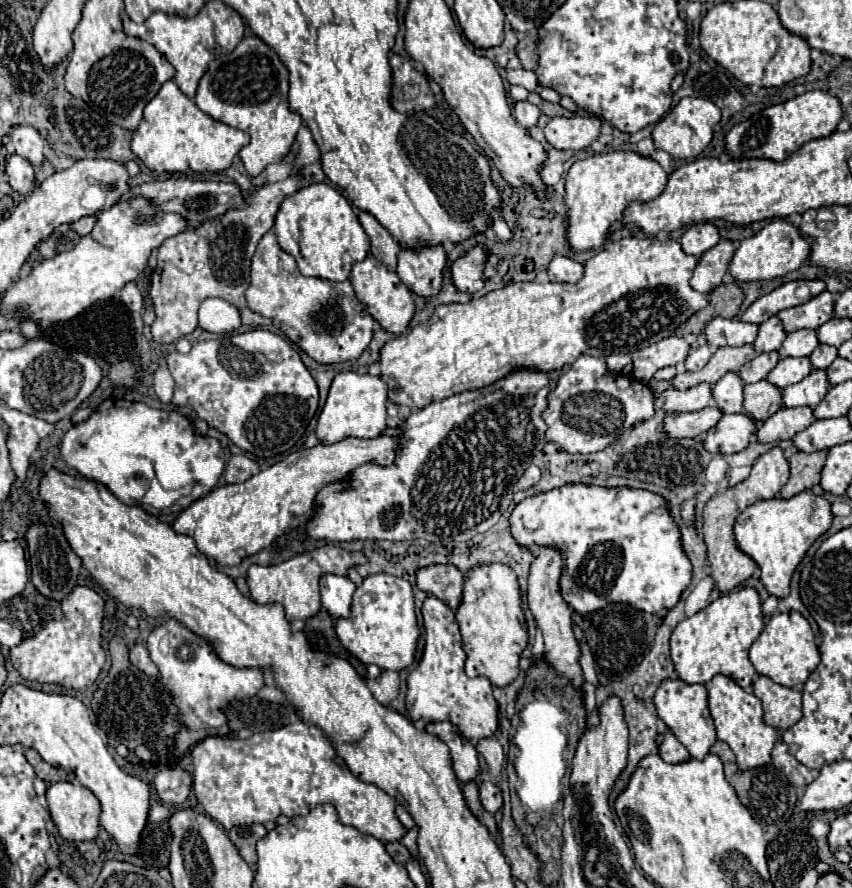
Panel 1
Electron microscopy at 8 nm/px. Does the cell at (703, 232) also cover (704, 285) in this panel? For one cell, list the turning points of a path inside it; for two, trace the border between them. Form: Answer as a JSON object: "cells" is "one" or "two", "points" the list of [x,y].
{"cells":"two","points":[[699,258],[704,253],[706,253],[708,249],[711,249],[712,247],[714,247],[714,245],[717,245],[721,241],[721,238]]}

